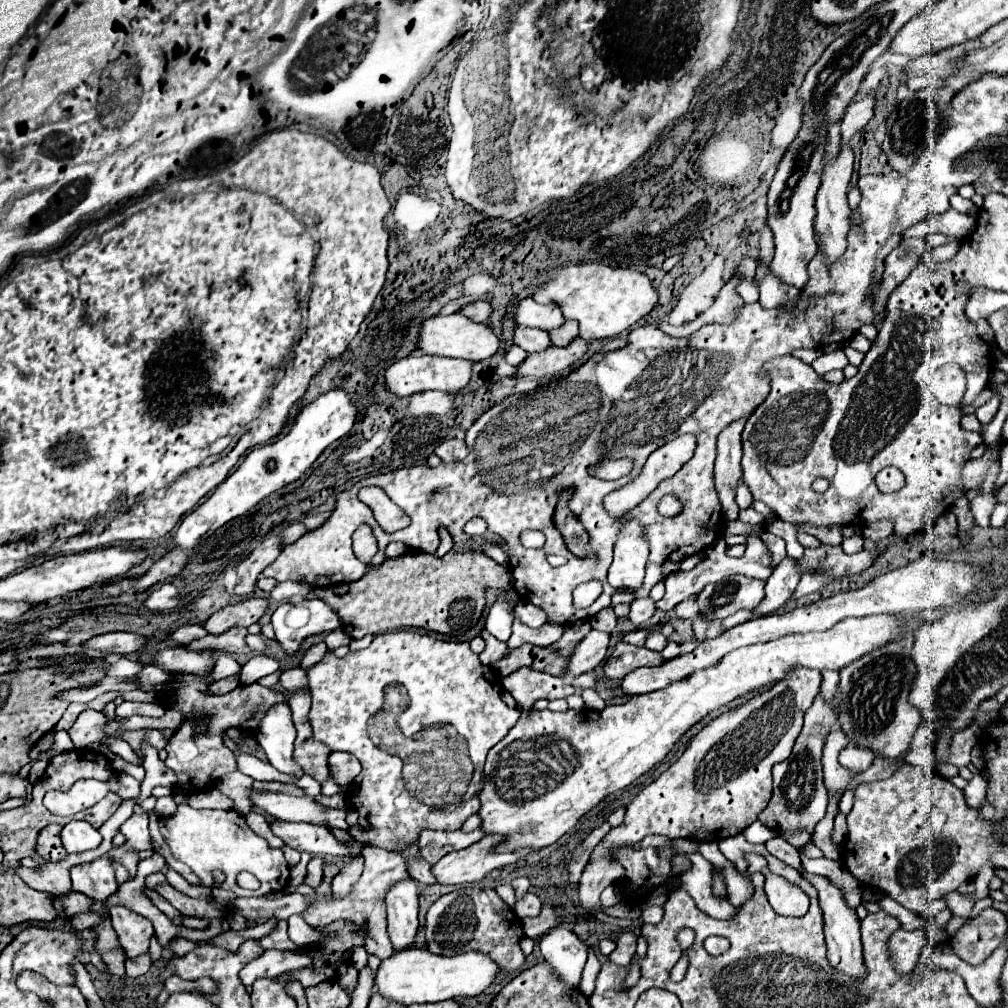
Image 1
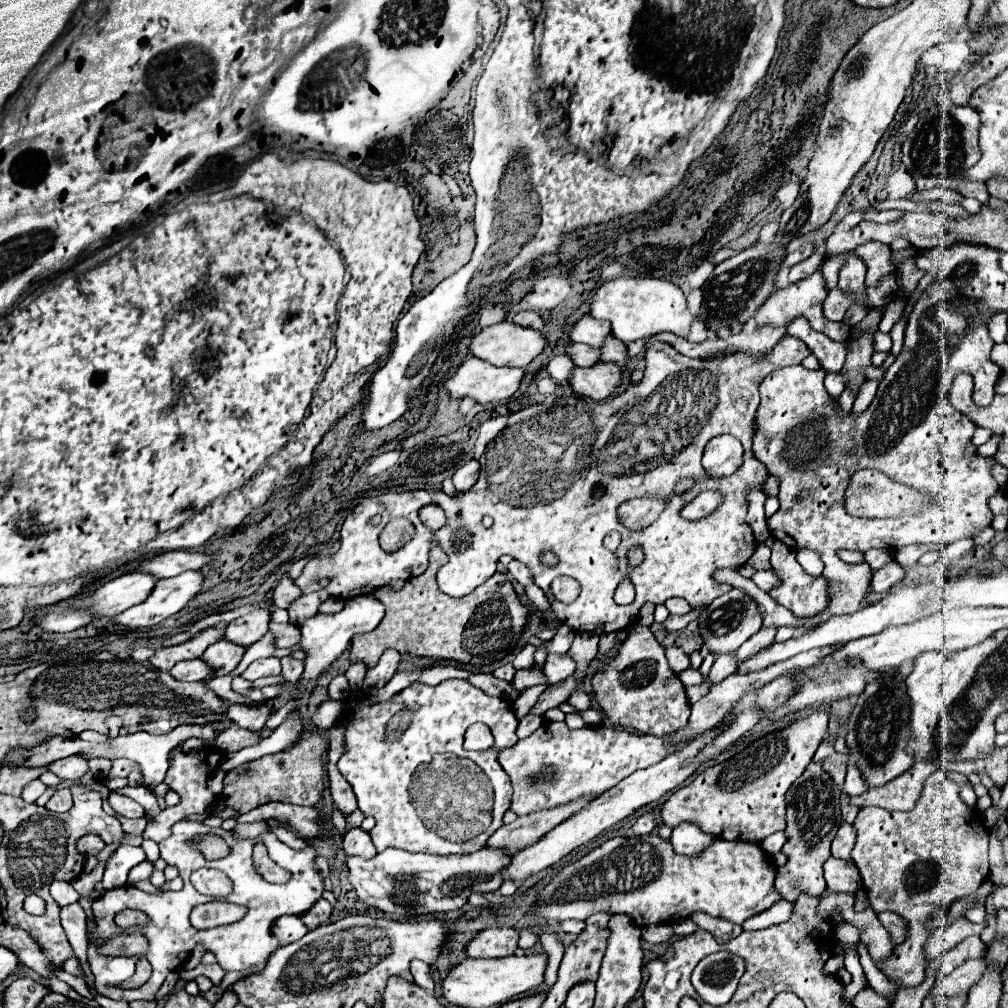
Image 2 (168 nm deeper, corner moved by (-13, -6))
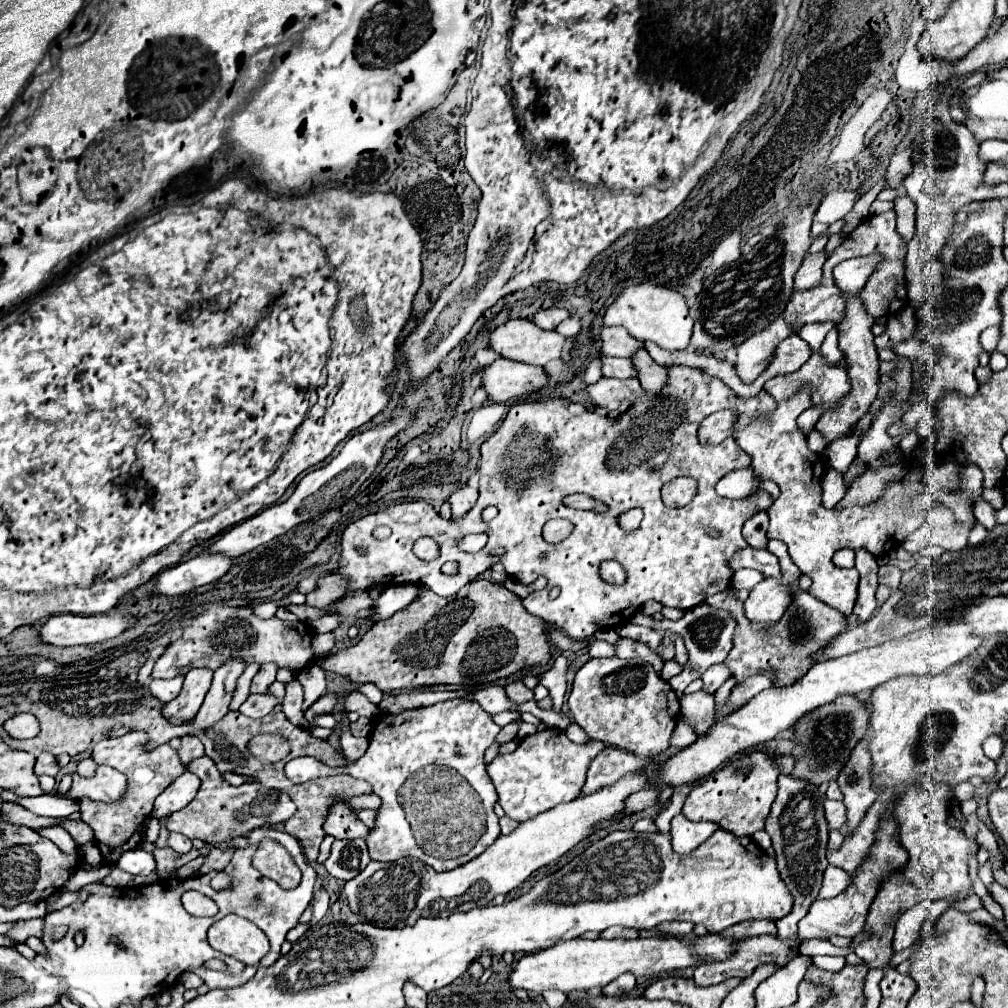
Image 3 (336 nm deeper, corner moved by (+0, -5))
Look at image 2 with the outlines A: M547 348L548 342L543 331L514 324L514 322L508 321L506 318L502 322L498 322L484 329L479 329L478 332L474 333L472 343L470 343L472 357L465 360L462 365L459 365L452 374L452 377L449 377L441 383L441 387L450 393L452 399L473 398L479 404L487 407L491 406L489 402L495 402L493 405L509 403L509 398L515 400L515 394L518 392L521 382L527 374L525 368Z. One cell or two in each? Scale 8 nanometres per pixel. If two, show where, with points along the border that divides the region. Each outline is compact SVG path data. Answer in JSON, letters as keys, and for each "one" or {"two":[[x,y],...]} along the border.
{"A":{"two":[[472,357],[476,356],[498,366],[522,367],[524,369]]}}

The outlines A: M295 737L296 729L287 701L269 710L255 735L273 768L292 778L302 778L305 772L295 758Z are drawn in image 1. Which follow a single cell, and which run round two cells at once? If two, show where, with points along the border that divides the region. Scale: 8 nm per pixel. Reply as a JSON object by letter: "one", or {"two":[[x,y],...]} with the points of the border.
{"A":"one"}

